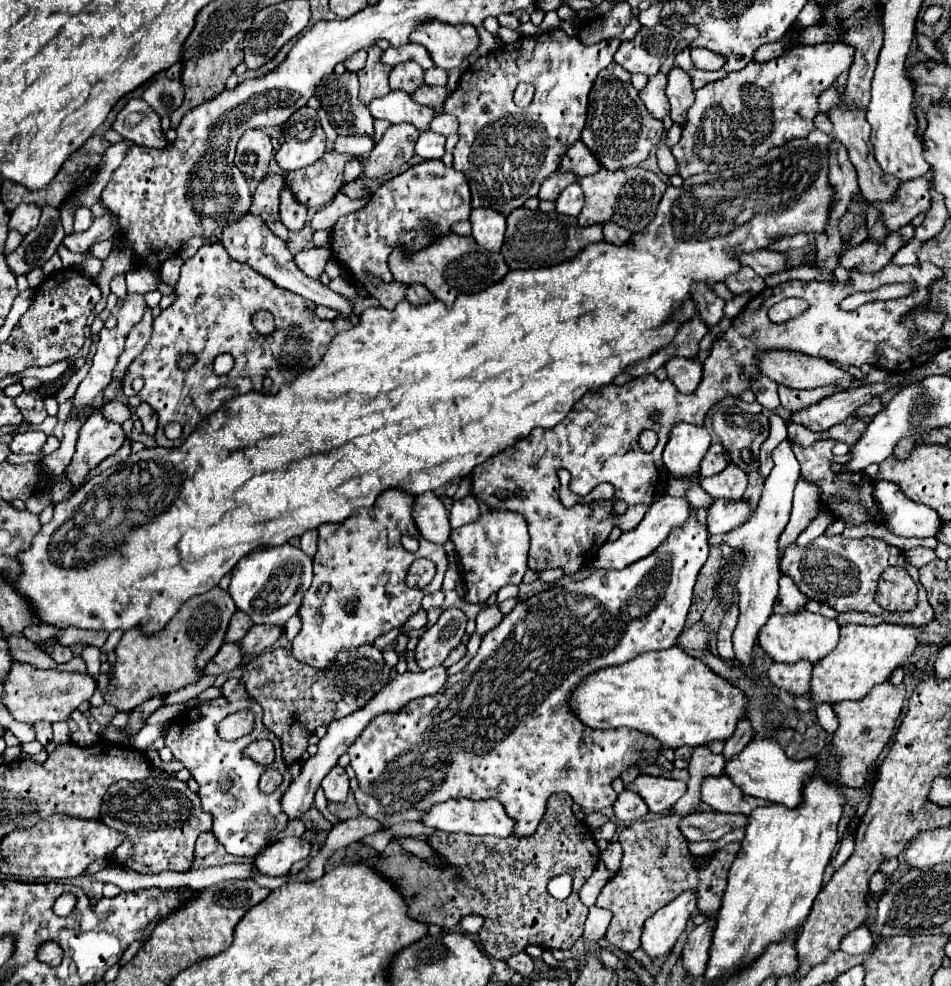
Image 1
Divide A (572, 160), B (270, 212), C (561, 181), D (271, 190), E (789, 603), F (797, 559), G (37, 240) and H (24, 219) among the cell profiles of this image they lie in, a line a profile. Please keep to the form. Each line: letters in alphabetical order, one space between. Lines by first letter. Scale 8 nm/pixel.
A
B D
C
E
F
G
H

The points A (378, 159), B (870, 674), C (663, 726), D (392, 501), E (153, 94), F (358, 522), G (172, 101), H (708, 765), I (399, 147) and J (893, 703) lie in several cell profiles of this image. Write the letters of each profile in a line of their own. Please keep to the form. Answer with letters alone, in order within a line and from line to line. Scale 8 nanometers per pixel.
A I
B
C
D F
E G
H
J

